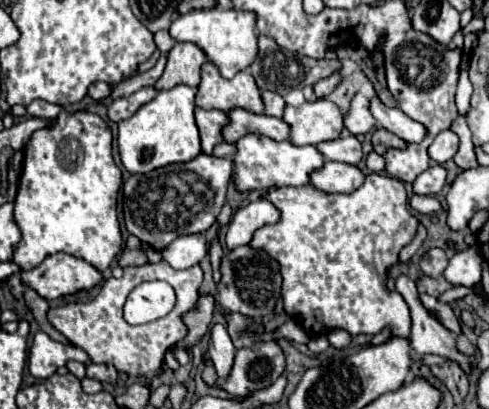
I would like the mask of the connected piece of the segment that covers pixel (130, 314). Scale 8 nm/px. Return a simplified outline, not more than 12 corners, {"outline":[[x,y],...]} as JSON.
{"outline":[[142,283],[128,295],[124,319],[150,323],[170,313],[168,283]]}

